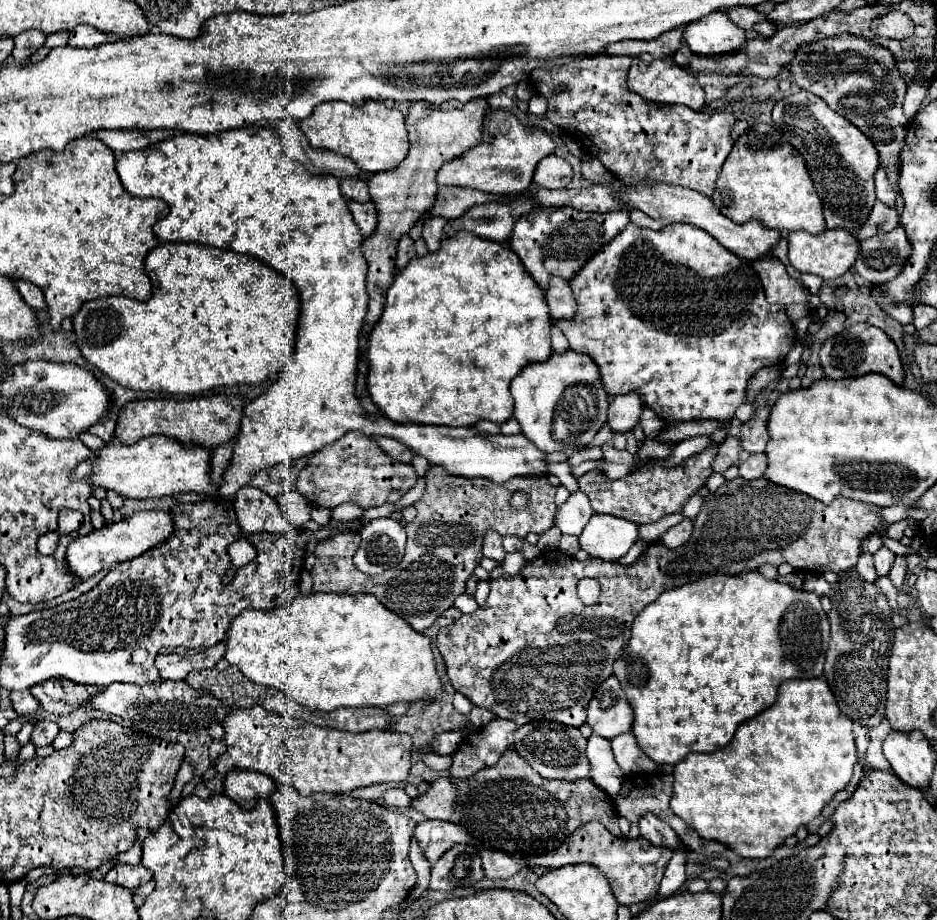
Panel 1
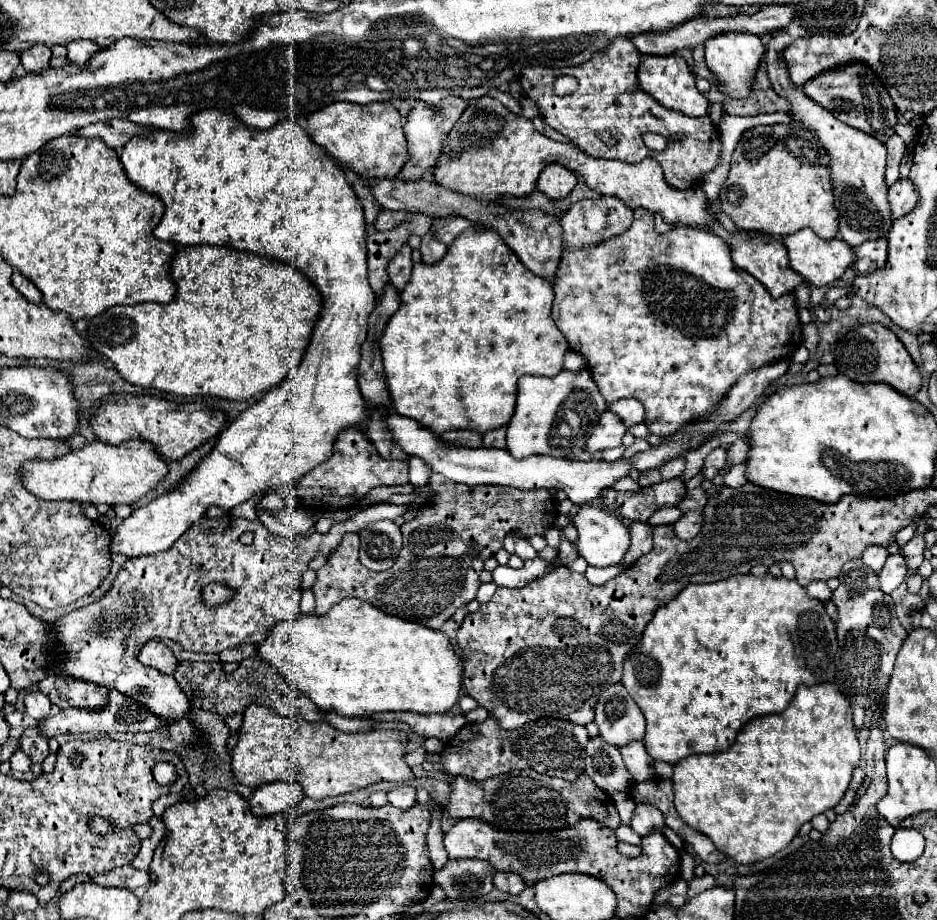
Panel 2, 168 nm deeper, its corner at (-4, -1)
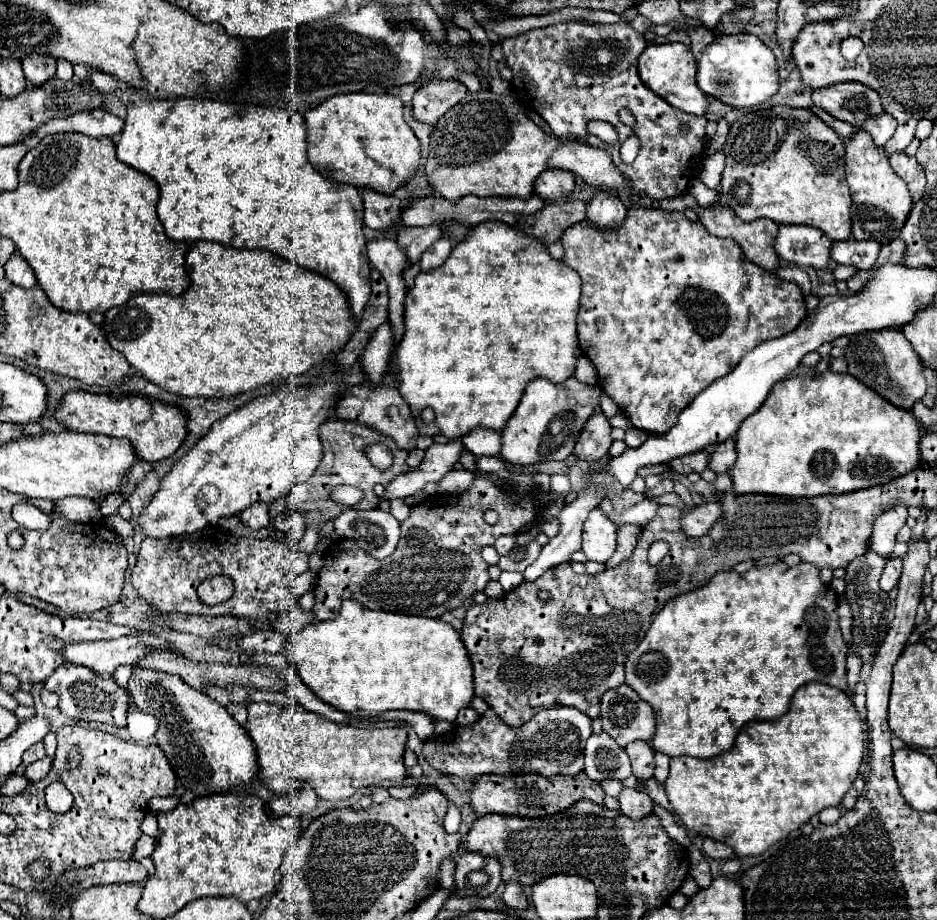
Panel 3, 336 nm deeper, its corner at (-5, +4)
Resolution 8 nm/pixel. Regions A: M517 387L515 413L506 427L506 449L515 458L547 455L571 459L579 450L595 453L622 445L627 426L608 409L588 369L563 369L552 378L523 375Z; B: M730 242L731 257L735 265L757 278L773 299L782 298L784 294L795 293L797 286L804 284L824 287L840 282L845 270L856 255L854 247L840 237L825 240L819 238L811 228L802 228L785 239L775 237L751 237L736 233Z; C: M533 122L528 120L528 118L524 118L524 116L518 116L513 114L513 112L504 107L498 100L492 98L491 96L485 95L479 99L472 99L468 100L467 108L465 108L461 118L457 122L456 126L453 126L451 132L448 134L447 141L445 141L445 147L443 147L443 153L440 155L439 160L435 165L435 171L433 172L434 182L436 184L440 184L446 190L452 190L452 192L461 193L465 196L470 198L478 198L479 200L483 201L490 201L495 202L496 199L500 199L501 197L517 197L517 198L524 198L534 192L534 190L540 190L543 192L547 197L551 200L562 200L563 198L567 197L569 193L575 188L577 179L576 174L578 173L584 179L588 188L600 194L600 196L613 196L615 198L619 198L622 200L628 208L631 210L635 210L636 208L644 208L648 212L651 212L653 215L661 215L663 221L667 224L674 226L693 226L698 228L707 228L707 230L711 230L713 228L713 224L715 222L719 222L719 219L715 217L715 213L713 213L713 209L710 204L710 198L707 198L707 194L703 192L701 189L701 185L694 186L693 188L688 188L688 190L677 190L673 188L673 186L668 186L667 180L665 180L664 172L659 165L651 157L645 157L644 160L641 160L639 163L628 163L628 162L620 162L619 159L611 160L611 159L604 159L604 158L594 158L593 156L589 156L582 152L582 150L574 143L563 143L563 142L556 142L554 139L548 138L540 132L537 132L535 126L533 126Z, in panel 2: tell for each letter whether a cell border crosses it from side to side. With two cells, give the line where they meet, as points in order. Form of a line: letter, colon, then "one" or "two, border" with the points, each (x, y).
A: two, border (608, 409), (599, 416), (594, 428), (587, 435), (584, 449)
B: two, border (782, 239), (781, 241), (786, 248), (787, 260), (790, 266), (805, 281)
C: two, border (576, 173), (560, 163), (549, 163), (538, 174), (535, 184), (536, 188)

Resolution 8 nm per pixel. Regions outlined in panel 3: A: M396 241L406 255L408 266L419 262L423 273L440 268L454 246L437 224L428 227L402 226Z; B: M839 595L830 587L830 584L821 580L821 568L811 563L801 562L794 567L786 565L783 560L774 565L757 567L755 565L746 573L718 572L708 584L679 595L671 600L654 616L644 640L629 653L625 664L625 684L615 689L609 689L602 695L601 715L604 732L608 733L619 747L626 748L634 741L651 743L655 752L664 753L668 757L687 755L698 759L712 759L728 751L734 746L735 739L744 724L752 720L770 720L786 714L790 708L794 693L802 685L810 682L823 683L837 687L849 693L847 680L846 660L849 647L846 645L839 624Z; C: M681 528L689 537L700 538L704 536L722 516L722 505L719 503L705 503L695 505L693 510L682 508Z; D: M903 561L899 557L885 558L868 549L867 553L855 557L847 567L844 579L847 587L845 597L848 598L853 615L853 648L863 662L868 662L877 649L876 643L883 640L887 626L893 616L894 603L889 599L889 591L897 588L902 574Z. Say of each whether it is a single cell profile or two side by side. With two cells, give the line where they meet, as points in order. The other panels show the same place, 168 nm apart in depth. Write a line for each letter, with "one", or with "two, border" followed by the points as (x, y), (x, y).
A: two, border (444, 236), (442, 235), (438, 238), (420, 256), (419, 261)
B: two, border (625, 684), (651, 707), (655, 715), (655, 732), (652, 735), (651, 742)
C: one
D: two, border (887, 558), (878, 581), (878, 585), (887, 593)

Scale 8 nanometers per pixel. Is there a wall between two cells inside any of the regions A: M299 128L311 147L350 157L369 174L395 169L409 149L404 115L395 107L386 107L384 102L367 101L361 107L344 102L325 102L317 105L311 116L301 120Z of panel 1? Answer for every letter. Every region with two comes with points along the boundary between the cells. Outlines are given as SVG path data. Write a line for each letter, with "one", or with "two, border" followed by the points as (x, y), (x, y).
A: one

